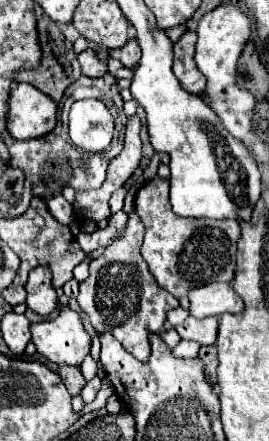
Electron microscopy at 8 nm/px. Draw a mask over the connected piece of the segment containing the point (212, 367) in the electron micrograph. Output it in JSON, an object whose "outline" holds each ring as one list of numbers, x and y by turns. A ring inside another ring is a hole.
{"outline":[[201,346,199,358,205,362,205,376,213,386,217,384,217,348,215,346]]}

